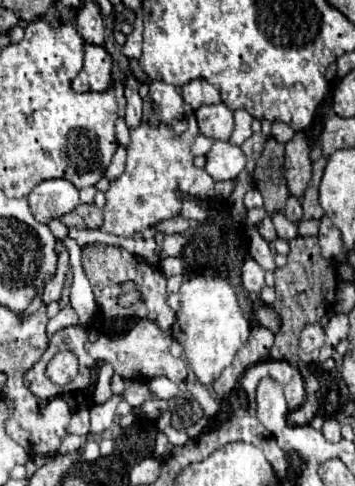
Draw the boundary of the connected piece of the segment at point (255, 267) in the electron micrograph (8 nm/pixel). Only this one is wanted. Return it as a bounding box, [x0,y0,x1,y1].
[241,259,265,293]

